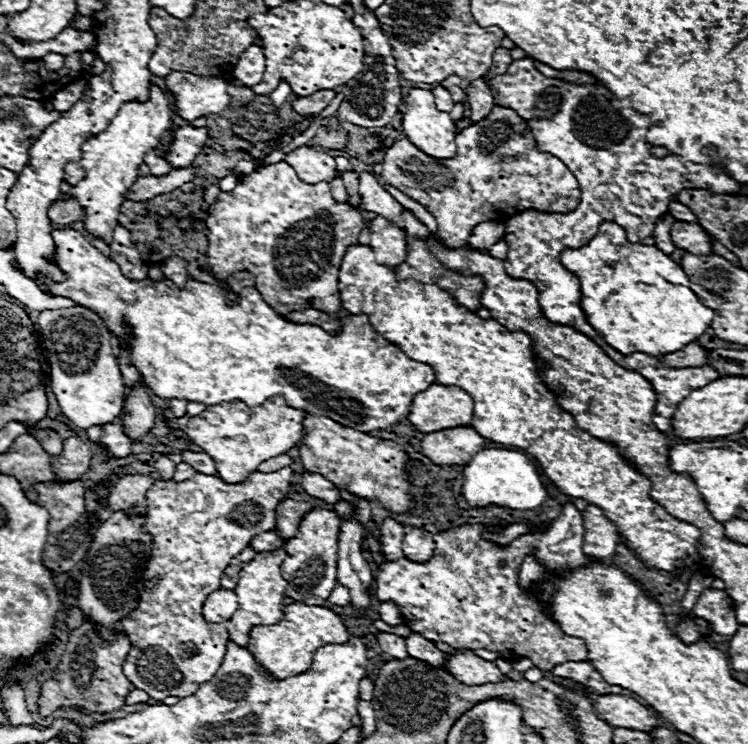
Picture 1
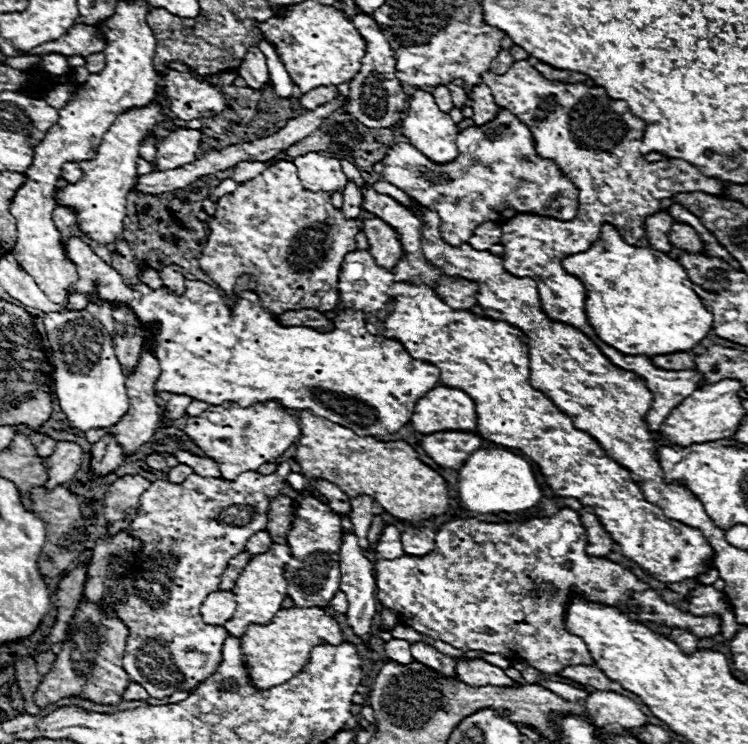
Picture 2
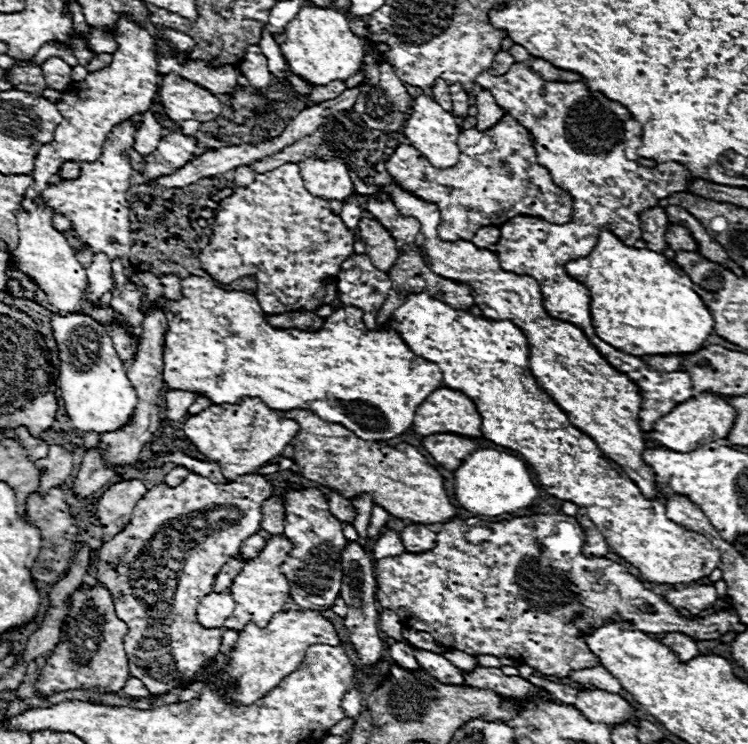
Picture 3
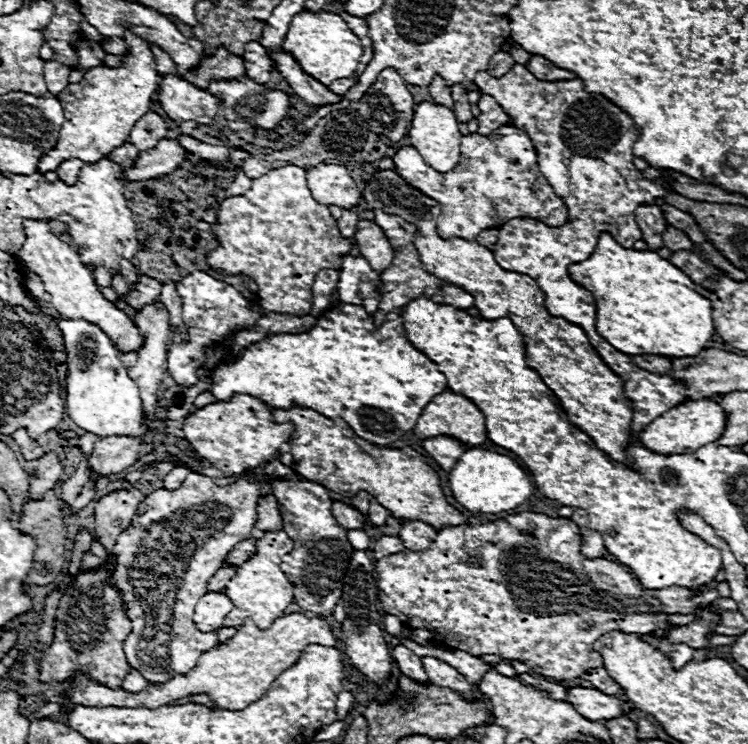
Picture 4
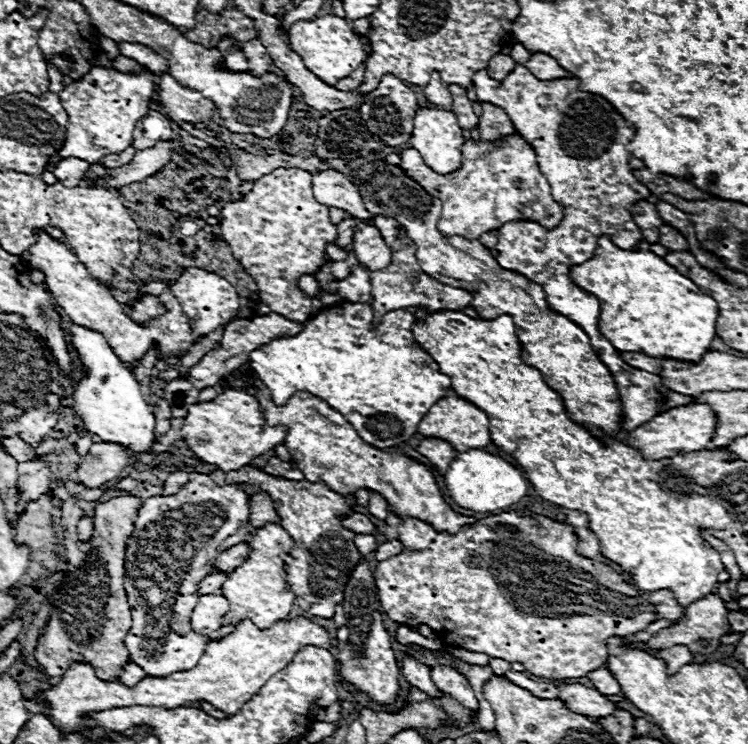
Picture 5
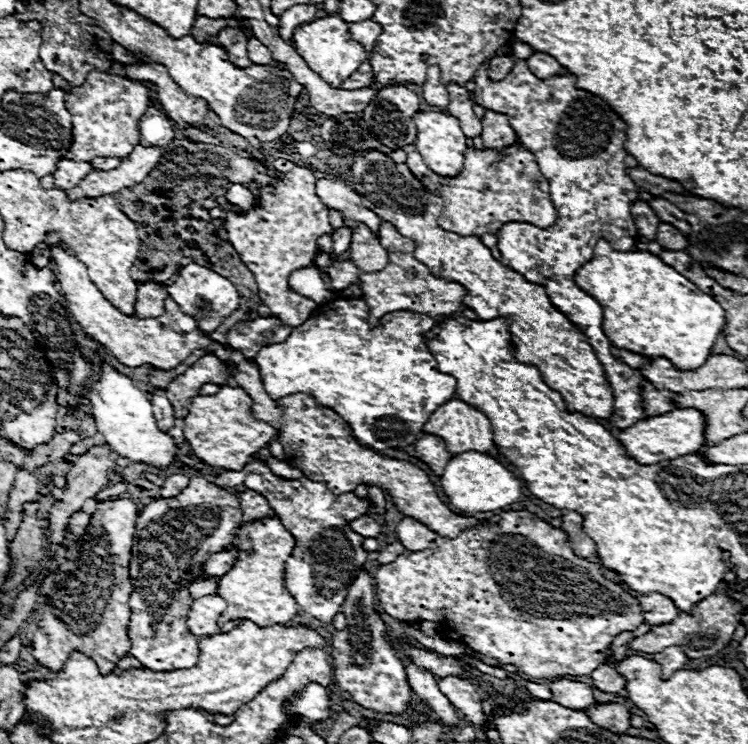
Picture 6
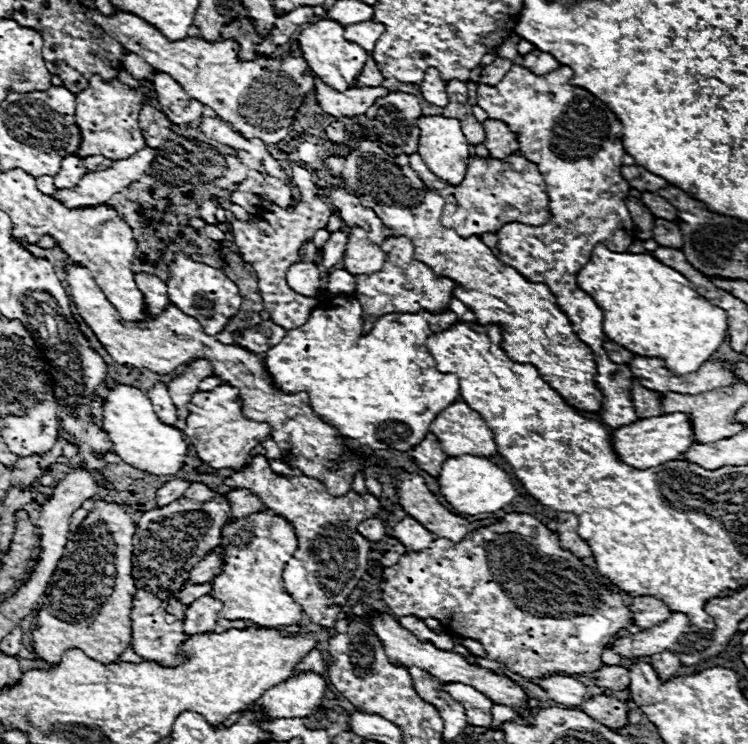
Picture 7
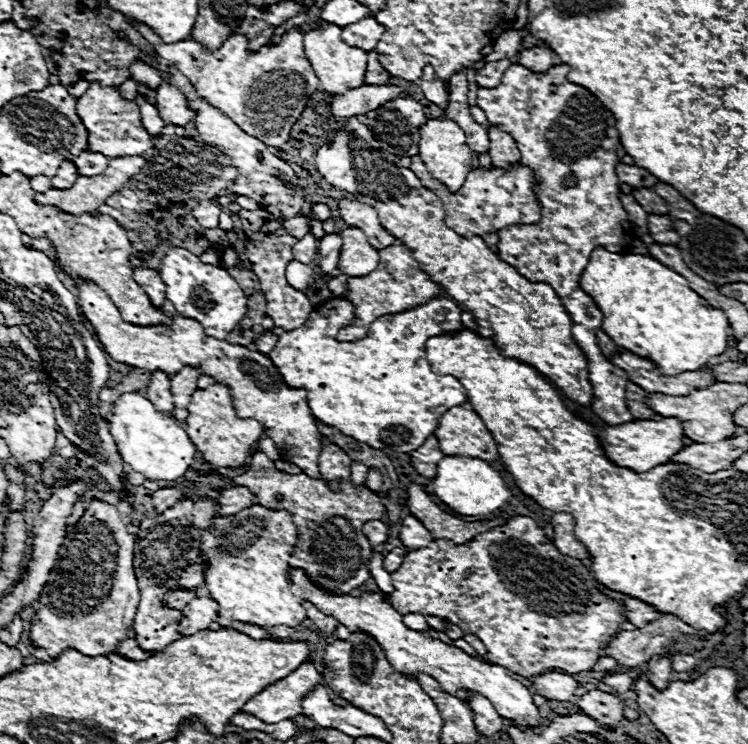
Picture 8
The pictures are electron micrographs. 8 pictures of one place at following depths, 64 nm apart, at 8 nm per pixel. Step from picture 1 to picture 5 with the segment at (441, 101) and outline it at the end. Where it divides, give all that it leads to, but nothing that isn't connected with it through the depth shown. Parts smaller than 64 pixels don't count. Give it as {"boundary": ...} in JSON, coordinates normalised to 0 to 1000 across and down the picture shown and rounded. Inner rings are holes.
{"boundary":[[[578,97],[578,105],[575,105],[575,110],[570,113],[567,126],[570,126],[570,132],[572,132],[575,137],[580,137],[583,142],[591,142],[591,145],[602,145],[602,142],[604,142],[604,129],[602,129],[599,118],[591,113],[586,97]]]}

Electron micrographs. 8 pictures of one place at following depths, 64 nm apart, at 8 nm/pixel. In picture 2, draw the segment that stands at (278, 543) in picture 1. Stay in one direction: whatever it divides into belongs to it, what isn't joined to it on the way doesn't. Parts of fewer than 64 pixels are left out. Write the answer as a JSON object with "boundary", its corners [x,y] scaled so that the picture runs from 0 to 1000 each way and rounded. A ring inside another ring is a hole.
{"boundary":[[[345,715],[345,718],[340,718],[340,720],[332,726],[329,739],[340,747],[340,745],[350,745],[350,742],[356,742],[364,731],[366,731],[366,726],[364,726],[364,720],[361,720],[358,715]]]}

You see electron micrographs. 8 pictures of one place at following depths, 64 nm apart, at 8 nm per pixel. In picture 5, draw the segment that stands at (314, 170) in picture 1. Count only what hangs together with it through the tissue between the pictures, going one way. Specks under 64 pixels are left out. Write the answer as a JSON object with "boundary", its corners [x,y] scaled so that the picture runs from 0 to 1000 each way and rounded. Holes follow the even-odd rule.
{"boundary":[[[430,228],[417,234],[417,258],[428,274],[439,280],[455,280],[473,293],[492,296],[495,285],[484,274],[484,263],[479,253],[452,228]]]}

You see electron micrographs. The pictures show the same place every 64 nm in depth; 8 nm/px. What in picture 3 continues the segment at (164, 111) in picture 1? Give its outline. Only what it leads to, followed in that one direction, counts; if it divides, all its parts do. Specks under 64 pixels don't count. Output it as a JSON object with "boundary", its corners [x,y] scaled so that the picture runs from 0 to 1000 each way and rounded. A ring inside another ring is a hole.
{"boundary":[[[187,156],[166,161],[147,177],[147,188],[142,188],[142,199],[136,199],[136,210],[126,215],[126,220],[110,220],[107,239],[96,245],[83,245],[78,250],[67,250],[56,258],[56,266],[72,285],[83,285],[96,296],[96,306],[104,312],[107,323],[128,341],[139,339],[147,349],[171,347],[174,331],[179,323],[174,320],[174,285],[168,272],[168,258],[174,253],[174,239],[179,226],[174,220],[174,202],[179,199],[179,180],[184,175]]]}

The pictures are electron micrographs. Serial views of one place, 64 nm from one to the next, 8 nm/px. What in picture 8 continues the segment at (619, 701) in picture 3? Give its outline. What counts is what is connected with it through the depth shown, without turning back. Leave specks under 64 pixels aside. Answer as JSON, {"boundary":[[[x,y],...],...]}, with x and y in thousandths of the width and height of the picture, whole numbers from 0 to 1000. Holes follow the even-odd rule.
{"boundary":[[[749,903],[722,906],[719,911],[711,911],[711,919],[722,927],[725,935],[746,944],[765,944],[765,938],[770,935],[770,927],[775,925],[775,919],[765,909],[749,906]]]}

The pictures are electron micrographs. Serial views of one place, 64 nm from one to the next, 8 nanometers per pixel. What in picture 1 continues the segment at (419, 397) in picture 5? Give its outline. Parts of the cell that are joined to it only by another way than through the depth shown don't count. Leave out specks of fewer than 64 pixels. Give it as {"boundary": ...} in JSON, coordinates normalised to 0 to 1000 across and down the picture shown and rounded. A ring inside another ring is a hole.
{"boundary":[[[72,304],[70,306],[70,317],[72,317],[72,355],[78,355],[78,360],[83,360],[86,366],[86,376],[83,379],[70,379],[70,376],[59,376],[59,384],[72,395],[72,398],[83,398],[83,401],[94,401],[99,406],[104,406],[107,411],[112,414],[120,414],[123,419],[131,419],[139,430],[142,430],[142,438],[150,444],[150,449],[158,454],[158,457],[166,457],[166,433],[171,433],[176,449],[179,449],[179,457],[174,460],[171,470],[174,470],[174,487],[184,495],[187,505],[193,508],[193,516],[214,535],[219,538],[251,538],[251,540],[270,540],[275,546],[283,546],[283,543],[294,543],[294,540],[313,540],[313,538],[324,538],[329,540],[332,546],[342,546],[342,543],[350,543],[356,535],[361,532],[369,532],[369,530],[377,530],[382,535],[382,540],[393,548],[406,548],[412,551],[414,556],[425,556],[425,559],[436,559],[436,562],[444,562],[449,567],[455,567],[457,573],[465,573],[465,575],[473,575],[479,581],[495,581],[495,578],[511,578],[527,567],[532,567],[535,562],[545,559],[545,548],[551,543],[551,535],[556,532],[556,527],[561,524],[570,524],[575,516],[583,513],[580,508],[580,497],[572,492],[572,489],[564,489],[564,487],[553,487],[548,484],[529,462],[513,457],[503,444],[497,444],[497,435],[492,433],[492,427],[487,422],[479,422],[476,430],[471,427],[471,444],[457,444],[452,452],[444,452],[439,449],[433,441],[428,438],[420,438],[420,435],[393,435],[393,433],[382,433],[380,425],[369,422],[353,403],[350,403],[350,395],[340,387],[340,384],[332,384],[332,387],[324,387],[321,390],[321,406],[318,409],[305,409],[302,403],[302,390],[291,382],[275,382],[275,379],[265,379],[265,376],[251,376],[246,387],[238,387],[230,376],[214,376],[214,379],[206,379],[201,374],[193,374],[193,376],[174,376],[163,368],[160,358],[139,344],[128,331],[123,331],[104,309],[94,306],[94,304]]]}

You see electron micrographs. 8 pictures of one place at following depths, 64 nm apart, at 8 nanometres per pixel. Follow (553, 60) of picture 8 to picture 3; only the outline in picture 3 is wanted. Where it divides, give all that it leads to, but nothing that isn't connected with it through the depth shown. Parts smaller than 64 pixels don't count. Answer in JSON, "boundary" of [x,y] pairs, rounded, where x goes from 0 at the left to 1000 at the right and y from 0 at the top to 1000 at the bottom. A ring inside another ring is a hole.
{"boundary":[[[714,78],[709,83],[709,91],[714,97],[719,97],[727,108],[738,108],[738,110],[773,110],[773,108],[778,108],[778,102],[773,102],[770,97],[759,97],[759,94],[741,91],[735,83],[722,81],[722,78]]]}

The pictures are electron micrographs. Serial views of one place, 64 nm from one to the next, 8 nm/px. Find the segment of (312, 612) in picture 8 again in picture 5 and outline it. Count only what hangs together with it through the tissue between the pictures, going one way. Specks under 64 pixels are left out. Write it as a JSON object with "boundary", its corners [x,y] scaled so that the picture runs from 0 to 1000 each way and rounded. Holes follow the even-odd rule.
{"boundary":[[[329,626],[318,634],[286,632],[286,634],[281,634],[281,640],[291,653],[342,651],[364,669],[369,688],[374,694],[374,704],[382,710],[382,715],[396,728],[388,747],[406,755],[406,761],[382,763],[385,782],[396,801],[396,812],[406,823],[414,823],[417,828],[444,831],[449,812],[455,812],[460,806],[463,780],[465,780],[471,763],[476,761],[476,755],[481,753],[481,742],[473,734],[473,715],[463,712],[452,696],[455,691],[471,688],[473,667],[449,664],[430,648],[369,642],[350,632],[342,632],[340,626]]]}

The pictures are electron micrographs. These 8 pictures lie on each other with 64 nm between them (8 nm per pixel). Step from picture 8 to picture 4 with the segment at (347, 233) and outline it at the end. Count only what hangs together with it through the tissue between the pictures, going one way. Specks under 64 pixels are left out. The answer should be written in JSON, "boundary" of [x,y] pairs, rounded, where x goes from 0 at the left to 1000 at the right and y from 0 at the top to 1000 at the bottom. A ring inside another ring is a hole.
{"boundary":[[[481,296],[476,306],[473,325],[481,331],[481,341],[495,352],[495,358],[505,366],[521,360],[527,349],[527,333],[511,306],[505,306],[505,301],[497,296]]]}

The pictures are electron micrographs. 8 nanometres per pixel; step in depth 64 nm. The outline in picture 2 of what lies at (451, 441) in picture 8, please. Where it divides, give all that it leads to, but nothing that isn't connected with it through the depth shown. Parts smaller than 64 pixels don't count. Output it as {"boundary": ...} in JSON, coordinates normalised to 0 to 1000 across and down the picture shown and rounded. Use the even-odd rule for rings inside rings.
{"boundary":[[[583,519],[556,540],[548,567],[553,578],[564,583],[580,583],[588,578],[636,581],[636,551],[623,527]]]}

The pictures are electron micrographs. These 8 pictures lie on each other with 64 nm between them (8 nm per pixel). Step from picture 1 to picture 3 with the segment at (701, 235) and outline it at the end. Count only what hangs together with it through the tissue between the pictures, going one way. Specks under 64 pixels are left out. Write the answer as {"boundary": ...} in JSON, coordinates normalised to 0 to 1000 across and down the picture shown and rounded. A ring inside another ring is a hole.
{"boundary":[[[898,301],[890,312],[890,325],[898,336],[917,336],[917,339],[933,339],[933,325],[925,320],[922,309]]]}

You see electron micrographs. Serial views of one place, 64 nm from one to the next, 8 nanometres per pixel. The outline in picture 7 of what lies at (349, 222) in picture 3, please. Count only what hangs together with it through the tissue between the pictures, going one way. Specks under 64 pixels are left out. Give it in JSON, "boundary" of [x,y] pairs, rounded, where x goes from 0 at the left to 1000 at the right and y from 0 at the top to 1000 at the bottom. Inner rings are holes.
{"boundary":[[[452,309],[452,312],[441,315],[441,323],[430,333],[430,341],[433,341],[430,355],[436,363],[444,363],[449,355],[457,352],[460,339],[463,339],[463,328],[465,328],[465,312]]]}

